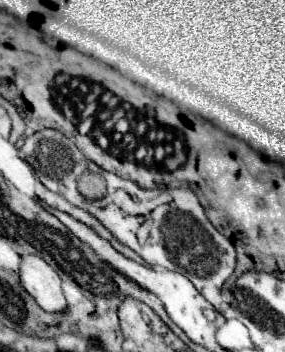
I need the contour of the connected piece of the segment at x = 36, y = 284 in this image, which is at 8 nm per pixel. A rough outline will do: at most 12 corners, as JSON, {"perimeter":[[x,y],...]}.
{"perimeter":[[40,256],[20,258],[20,282],[46,312],[66,308],[58,272]]}

